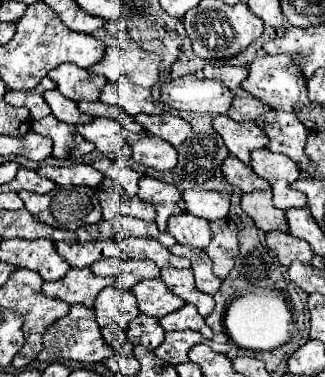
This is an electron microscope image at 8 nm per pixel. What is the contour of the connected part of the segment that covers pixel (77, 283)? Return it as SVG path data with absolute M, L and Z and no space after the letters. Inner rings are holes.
M70 269L64 279L54 281L54 283L44 283L42 293L46 297L62 299L68 305L84 305L88 309L94 307L96 295L110 285L110 277L96 277L90 269Z

